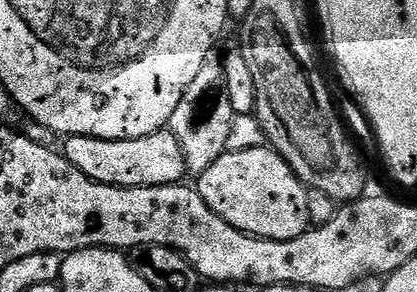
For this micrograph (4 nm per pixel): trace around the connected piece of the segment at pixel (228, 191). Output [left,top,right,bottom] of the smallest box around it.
[194,146,310,240]

